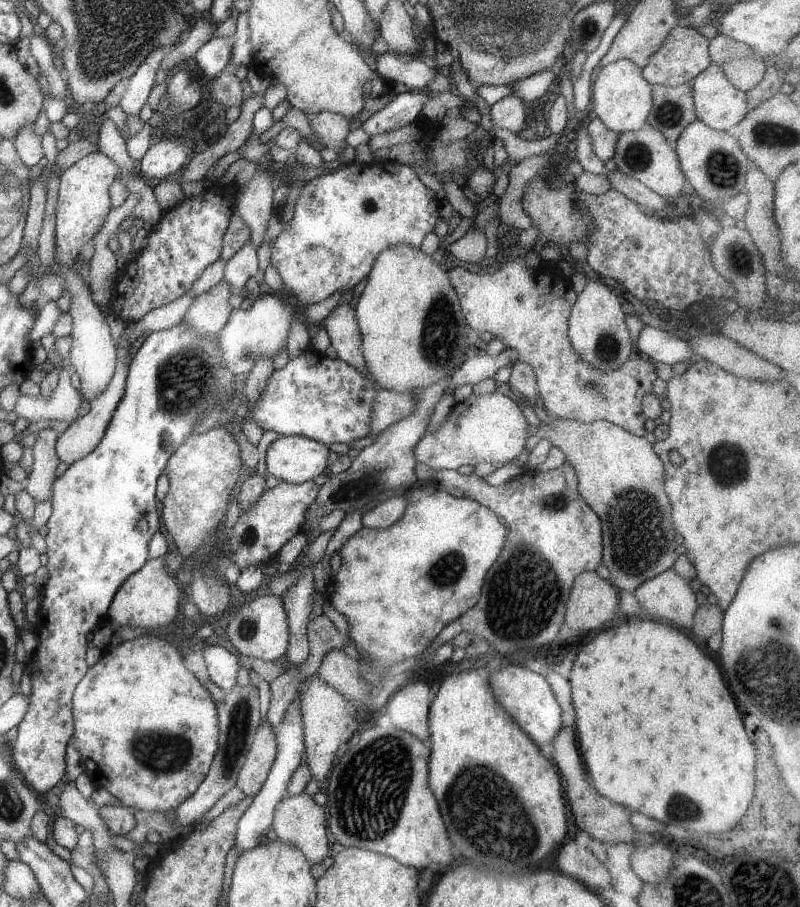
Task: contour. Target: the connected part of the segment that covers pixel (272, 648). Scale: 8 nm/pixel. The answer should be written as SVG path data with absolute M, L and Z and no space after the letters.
M264 595L255 597L250 602L242 604L241 608L233 613L223 634L235 647L235 650L237 650L239 654L242 654L243 657L261 659L264 661L282 661L287 650L289 638L287 615L285 614L282 600L277 595Z

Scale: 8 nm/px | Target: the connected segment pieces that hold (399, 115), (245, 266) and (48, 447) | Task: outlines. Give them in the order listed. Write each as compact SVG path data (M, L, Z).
M425 91L424 94L421 92L404 92L399 93L395 100L391 100L389 104L381 108L378 112L369 116L365 122L361 123L361 129L367 133L368 136L378 135L382 132L392 131L393 129L401 128L411 121L416 121L419 116L419 111L424 105L424 102L428 98L429 91Z
M245 241L243 246L225 263L221 281L225 281L232 290L243 290L245 281L253 276L258 269L256 246Z
M47 428L36 434L37 439L31 446L34 461L24 484L25 492L35 503L50 498L55 467L60 462L56 455L56 438L59 432Z

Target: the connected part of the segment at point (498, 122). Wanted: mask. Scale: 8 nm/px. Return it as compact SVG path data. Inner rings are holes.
M509 95L495 101L490 106L491 124L493 128L507 129L516 133L524 128L525 108L520 98Z

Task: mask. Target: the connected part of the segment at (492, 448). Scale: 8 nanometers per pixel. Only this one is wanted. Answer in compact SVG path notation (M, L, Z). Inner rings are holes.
M496 391L477 396L471 393L465 400L455 403L446 417L445 422L441 424L437 432L429 433L425 431L412 448L416 462L433 468L435 471L456 469L458 466L465 464L474 467L480 462L490 462L500 465L516 461L517 456L523 450L525 439L532 432L522 411L519 411L517 404Z

